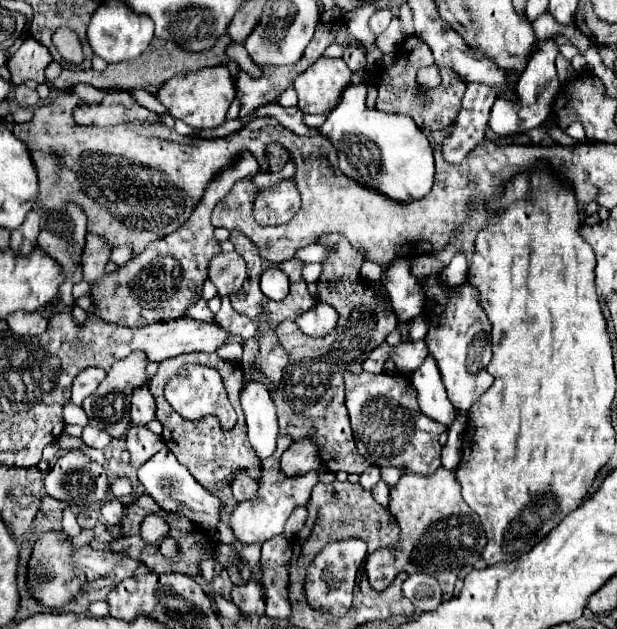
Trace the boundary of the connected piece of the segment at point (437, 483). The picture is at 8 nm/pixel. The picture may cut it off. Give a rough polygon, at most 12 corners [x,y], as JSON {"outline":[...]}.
{"outline":[[453,471],[403,473],[399,545],[365,561],[373,589],[433,575],[453,595],[485,531]]}

